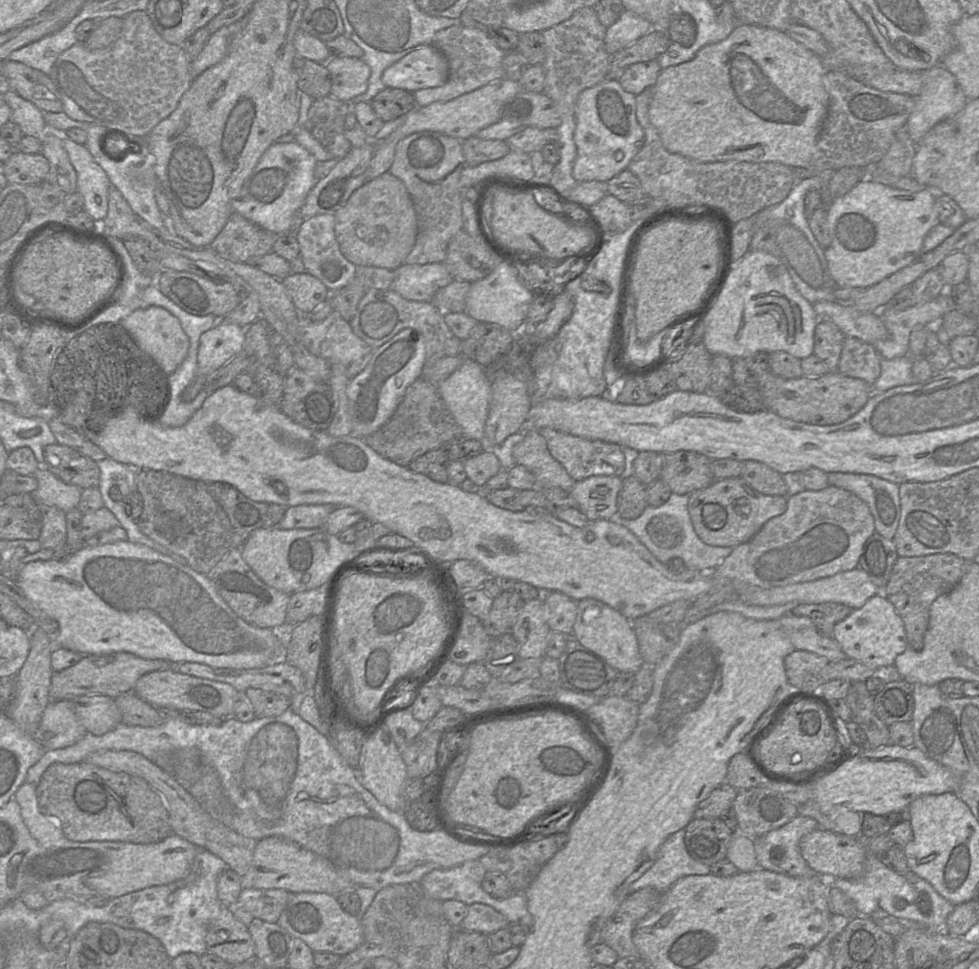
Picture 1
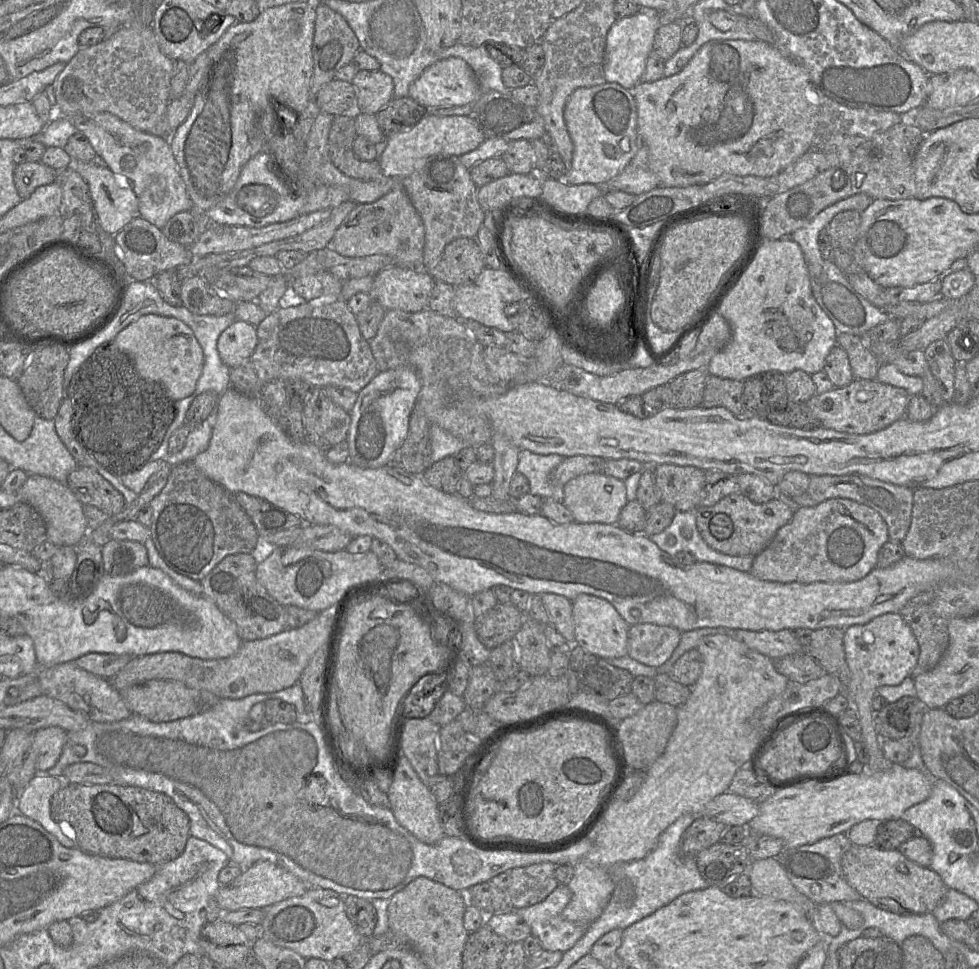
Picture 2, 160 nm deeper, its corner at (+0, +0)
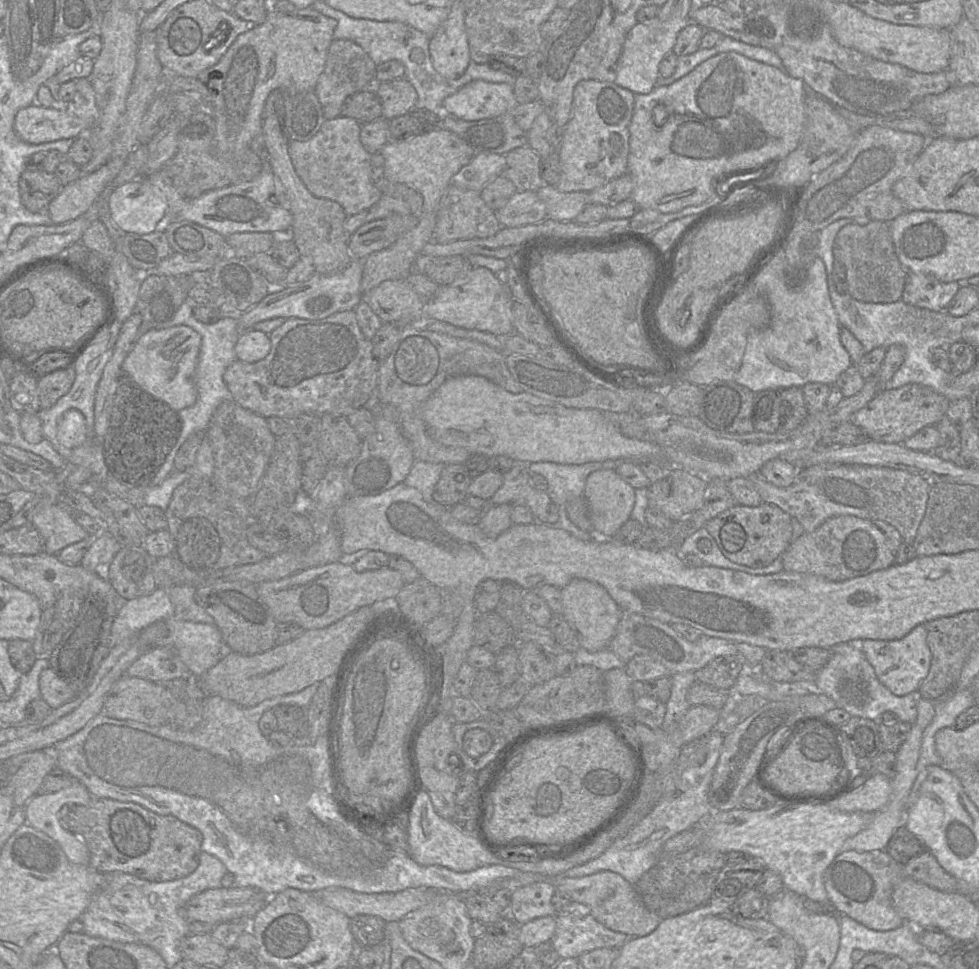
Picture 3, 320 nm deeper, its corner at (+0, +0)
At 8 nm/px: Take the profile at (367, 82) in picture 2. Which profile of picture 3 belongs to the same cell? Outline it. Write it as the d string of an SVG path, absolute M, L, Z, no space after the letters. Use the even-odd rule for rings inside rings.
M404 78L380 82L376 95L381 101L382 117L388 121L406 114L418 100L415 88Z

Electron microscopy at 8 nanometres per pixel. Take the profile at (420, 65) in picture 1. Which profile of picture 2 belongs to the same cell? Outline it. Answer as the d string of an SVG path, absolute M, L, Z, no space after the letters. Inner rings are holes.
M448 57L428 66L409 86L408 97L425 107L453 108L475 103L481 88L474 70L461 58Z

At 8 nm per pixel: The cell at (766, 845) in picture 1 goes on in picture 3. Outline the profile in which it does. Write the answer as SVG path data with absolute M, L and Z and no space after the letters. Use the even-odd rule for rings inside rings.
M885 850L858 852L840 851L823 875L829 902L839 915L847 915L867 928L888 931L906 921L892 903L895 885L904 877L904 865L894 860Z

